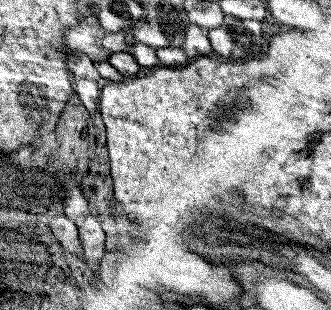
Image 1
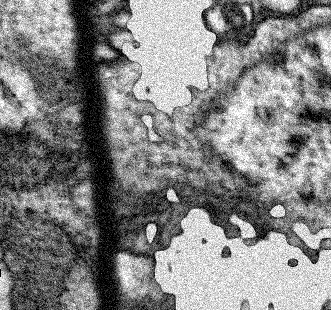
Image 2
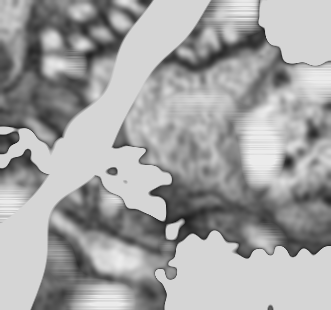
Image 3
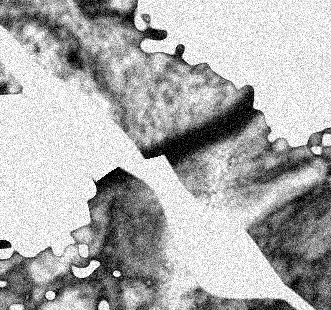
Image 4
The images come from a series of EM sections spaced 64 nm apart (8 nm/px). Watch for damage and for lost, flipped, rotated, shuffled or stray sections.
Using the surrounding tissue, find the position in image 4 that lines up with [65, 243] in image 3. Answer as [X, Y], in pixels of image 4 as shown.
[302, 194]

